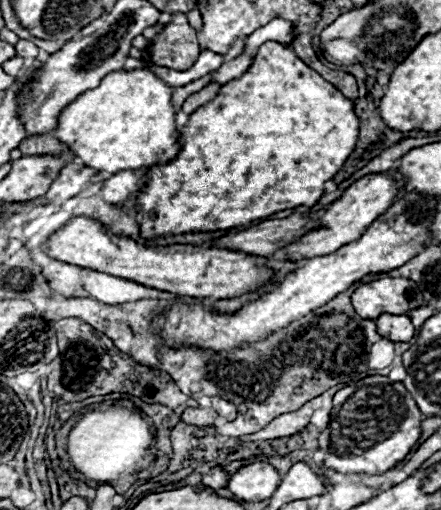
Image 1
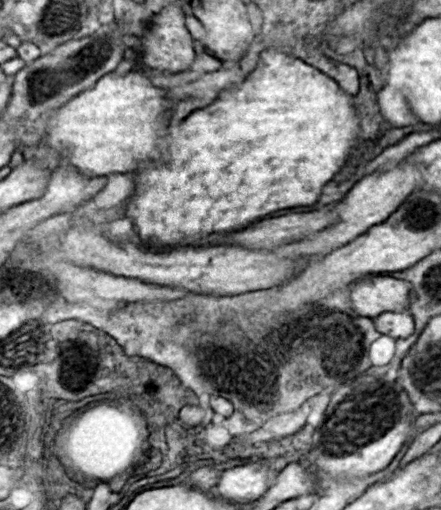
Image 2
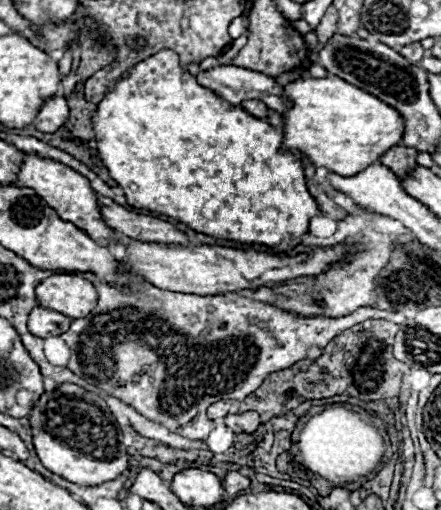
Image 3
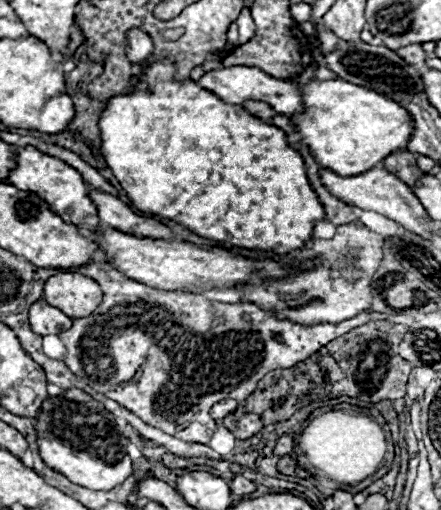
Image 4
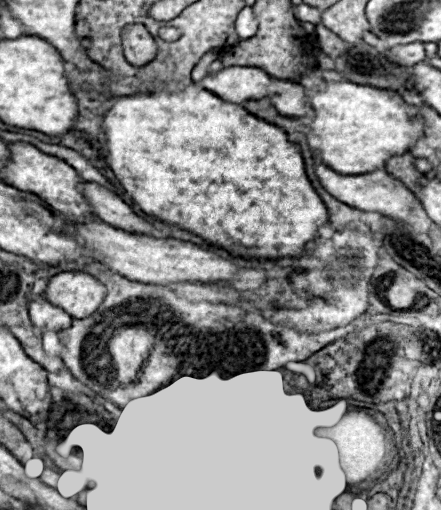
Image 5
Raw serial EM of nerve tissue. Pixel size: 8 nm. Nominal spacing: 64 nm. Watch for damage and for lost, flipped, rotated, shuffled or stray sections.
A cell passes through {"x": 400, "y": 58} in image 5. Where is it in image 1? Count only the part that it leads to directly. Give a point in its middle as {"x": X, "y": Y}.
{"x": 25, "y": 49}

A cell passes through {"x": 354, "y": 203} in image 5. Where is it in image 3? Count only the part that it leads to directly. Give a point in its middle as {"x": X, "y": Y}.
{"x": 377, "y": 188}

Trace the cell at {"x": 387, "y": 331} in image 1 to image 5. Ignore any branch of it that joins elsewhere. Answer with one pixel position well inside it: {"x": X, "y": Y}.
{"x": 47, "y": 317}

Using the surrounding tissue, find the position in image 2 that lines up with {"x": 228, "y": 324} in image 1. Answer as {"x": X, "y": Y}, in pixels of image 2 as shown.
{"x": 231, "y": 320}

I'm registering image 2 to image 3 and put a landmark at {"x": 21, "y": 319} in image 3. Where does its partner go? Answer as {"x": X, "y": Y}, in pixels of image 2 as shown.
{"x": 420, "y": 318}

